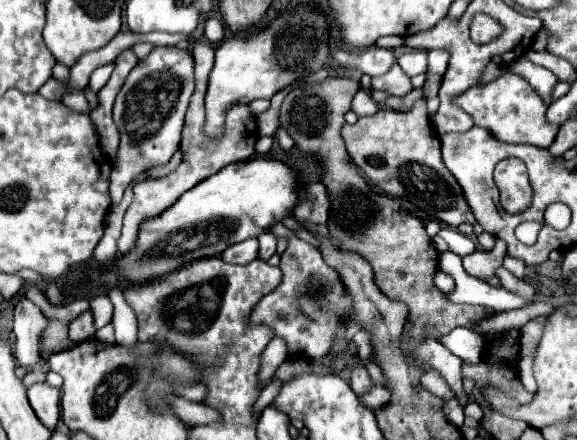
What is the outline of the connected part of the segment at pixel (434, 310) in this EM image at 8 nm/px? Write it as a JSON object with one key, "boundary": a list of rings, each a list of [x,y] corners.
{"boundary":[[[329,76],[329,80],[323,82],[303,82],[295,86],[281,104],[281,128],[289,132],[301,152],[313,154],[323,170],[321,182],[329,188],[329,198],[333,200],[333,212],[329,214],[327,224],[329,236],[341,242],[341,250],[357,252],[371,264],[375,284],[389,300],[405,302],[409,308],[409,334],[413,338],[425,340],[431,336],[433,340],[441,340],[459,326],[477,332],[477,322],[495,316],[495,312],[485,306],[455,304],[435,288],[433,278],[439,270],[439,252],[423,222],[409,214],[397,198],[373,192],[345,152],[341,140],[341,126],[345,124],[343,116],[351,108],[351,100],[359,88],[359,80]]]}

